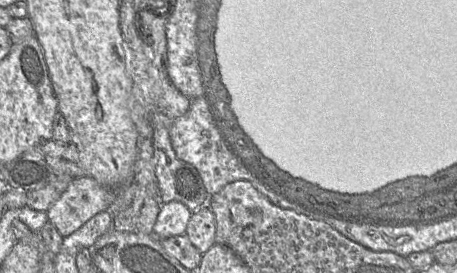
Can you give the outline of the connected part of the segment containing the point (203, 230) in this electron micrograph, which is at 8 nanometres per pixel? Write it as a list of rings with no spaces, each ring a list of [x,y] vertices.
[[[201,208],[190,217],[185,234],[203,255],[215,244],[215,233],[215,217],[212,211]]]

